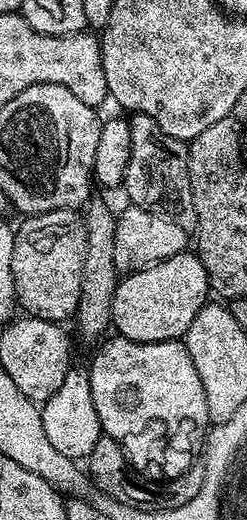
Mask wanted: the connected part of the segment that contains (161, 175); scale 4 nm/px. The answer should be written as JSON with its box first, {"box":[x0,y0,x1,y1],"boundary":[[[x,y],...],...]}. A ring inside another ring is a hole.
{"box":[123,114,197,231],"boundary":[[[133,114],[128,119],[131,128],[131,160],[127,164],[123,194],[132,205],[155,212],[183,228],[196,231],[197,217],[193,189],[189,179],[189,148],[175,136],[167,136],[155,120],[146,114]]]}

